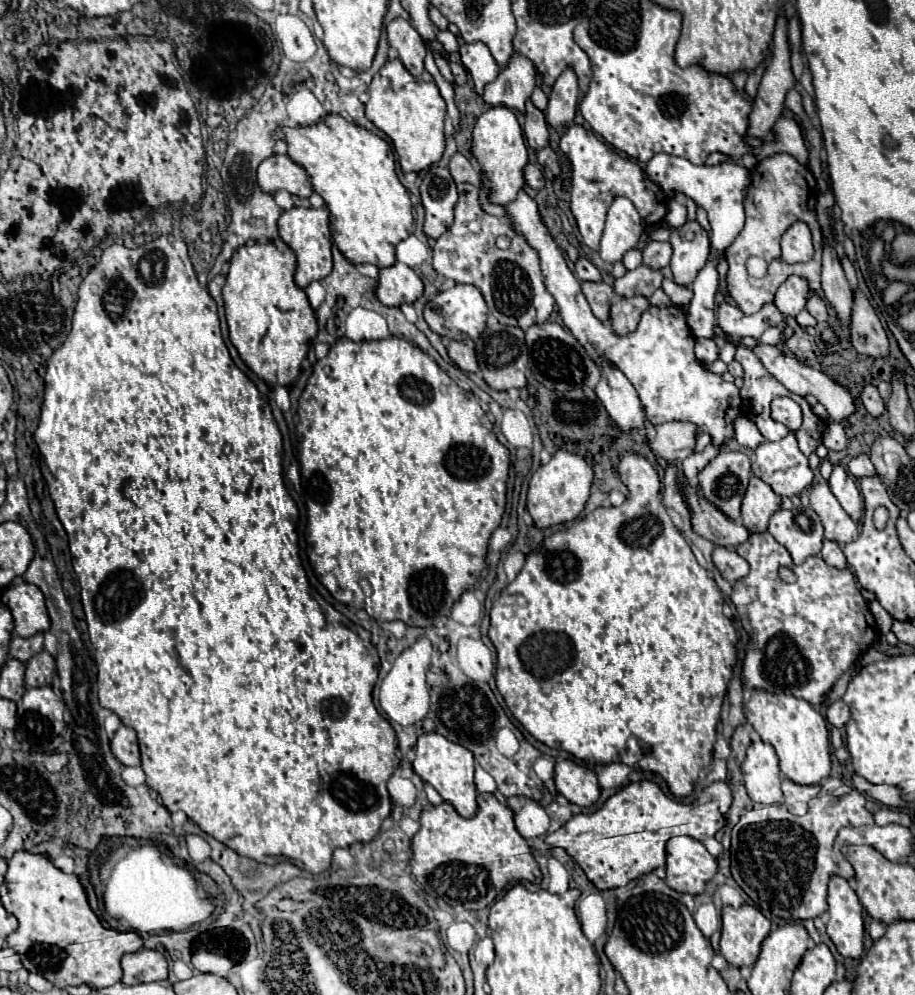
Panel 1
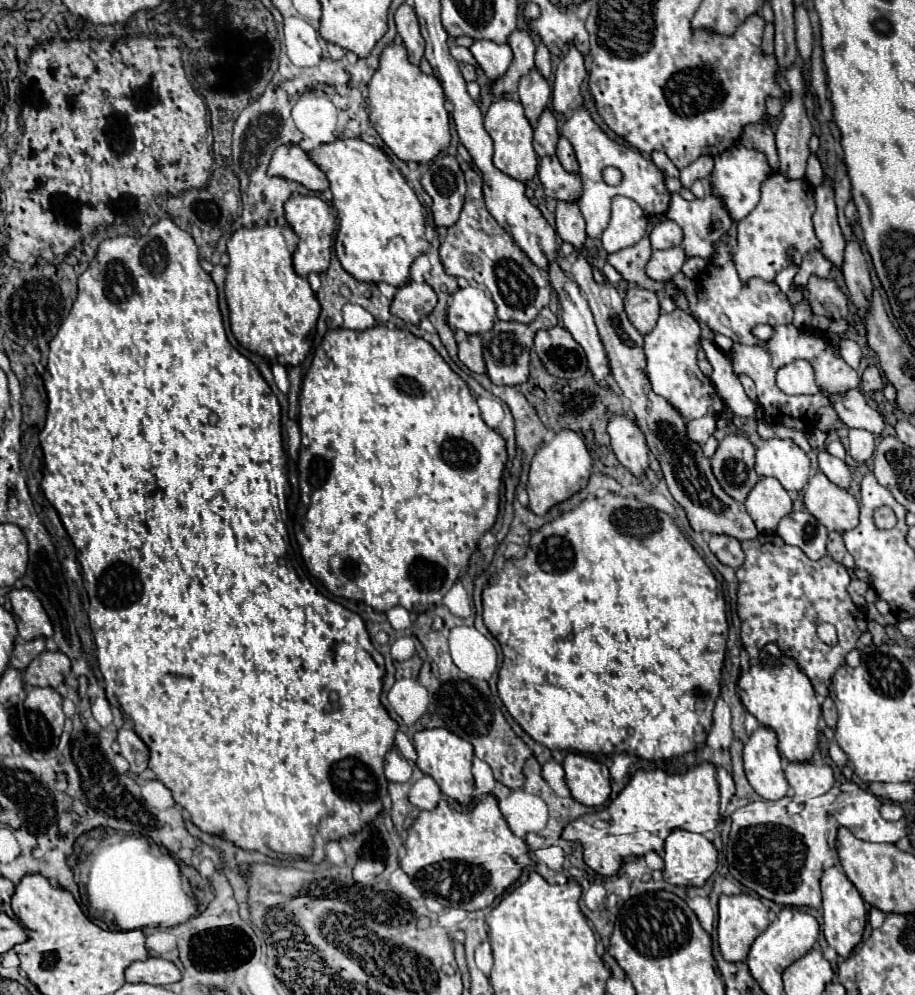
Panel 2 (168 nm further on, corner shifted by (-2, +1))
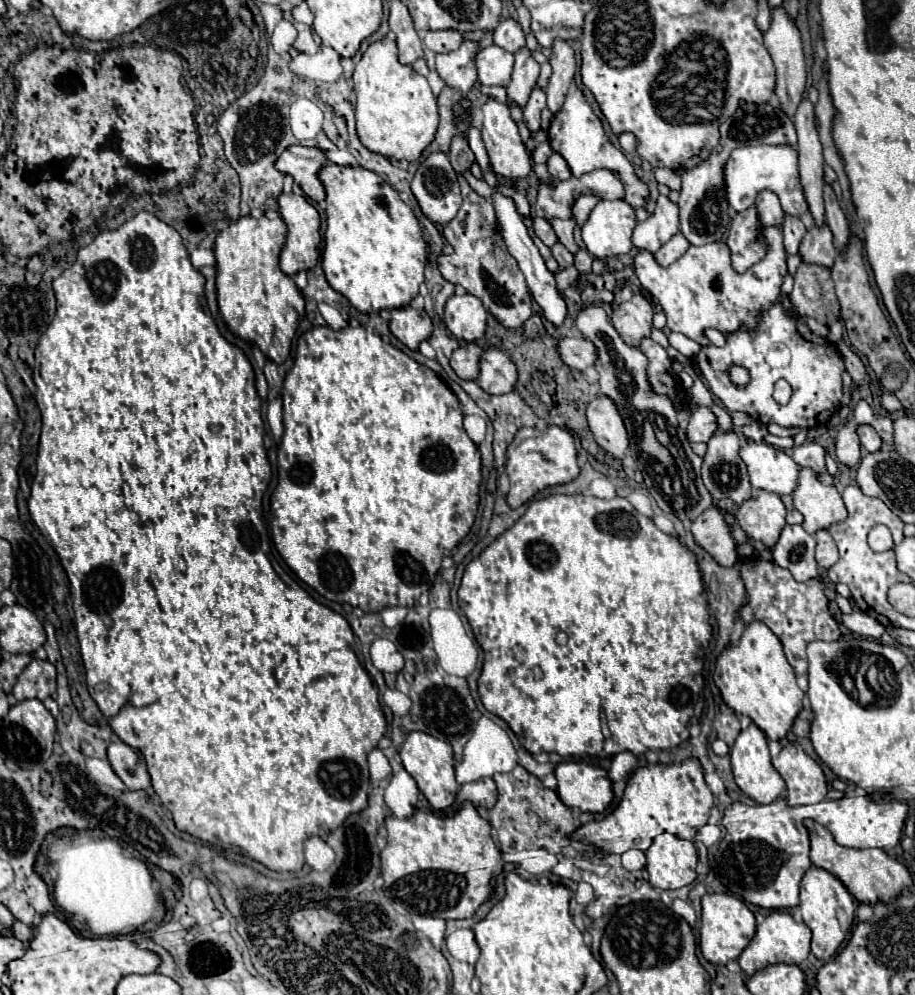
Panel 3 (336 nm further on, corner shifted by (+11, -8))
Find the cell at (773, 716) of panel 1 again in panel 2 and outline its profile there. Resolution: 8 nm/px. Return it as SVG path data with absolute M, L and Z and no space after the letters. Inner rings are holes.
M768 644L762 650L762 658L758 664L750 666L748 672L738 678L738 696L746 710L758 718L762 726L768 726L778 736L778 750L790 762L806 762L812 760L814 750L818 748L818 720L820 720L820 704L816 700L816 692L800 672L796 660L780 652L776 644Z

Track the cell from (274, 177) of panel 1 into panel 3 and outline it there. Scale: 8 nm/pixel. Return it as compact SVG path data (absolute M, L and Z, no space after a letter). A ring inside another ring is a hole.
M303 145L287 147L281 157L275 161L275 169L283 175L291 175L301 191L313 199L323 201L325 189L317 177L319 169L325 165L325 155L321 149L309 149Z

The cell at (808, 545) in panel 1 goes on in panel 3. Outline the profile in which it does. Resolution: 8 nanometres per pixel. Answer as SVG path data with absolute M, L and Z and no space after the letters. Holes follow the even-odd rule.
M785 525L779 541L771 549L773 561L793 573L797 581L817 577L815 563L815 537L801 525Z

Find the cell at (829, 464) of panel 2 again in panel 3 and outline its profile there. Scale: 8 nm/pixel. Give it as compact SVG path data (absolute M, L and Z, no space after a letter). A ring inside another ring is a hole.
M807 441L803 445L793 447L791 457L799 467L811 467L817 475L827 471L827 467L825 467L825 449L821 445L817 445L815 441Z

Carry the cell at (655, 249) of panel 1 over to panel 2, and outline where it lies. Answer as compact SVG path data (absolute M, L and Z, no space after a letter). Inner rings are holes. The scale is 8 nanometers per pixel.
M662 220L658 224L654 224L654 228L650 230L650 242L654 250L666 250L672 246L680 246L682 244L682 228L672 222L672 220Z

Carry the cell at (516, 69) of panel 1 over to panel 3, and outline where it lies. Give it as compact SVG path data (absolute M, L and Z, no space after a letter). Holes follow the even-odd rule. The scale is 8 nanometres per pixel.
M515 19L501 21L493 31L493 41L495 45L499 45L509 53L517 53L519 49L525 47L525 35L521 31L521 25Z

